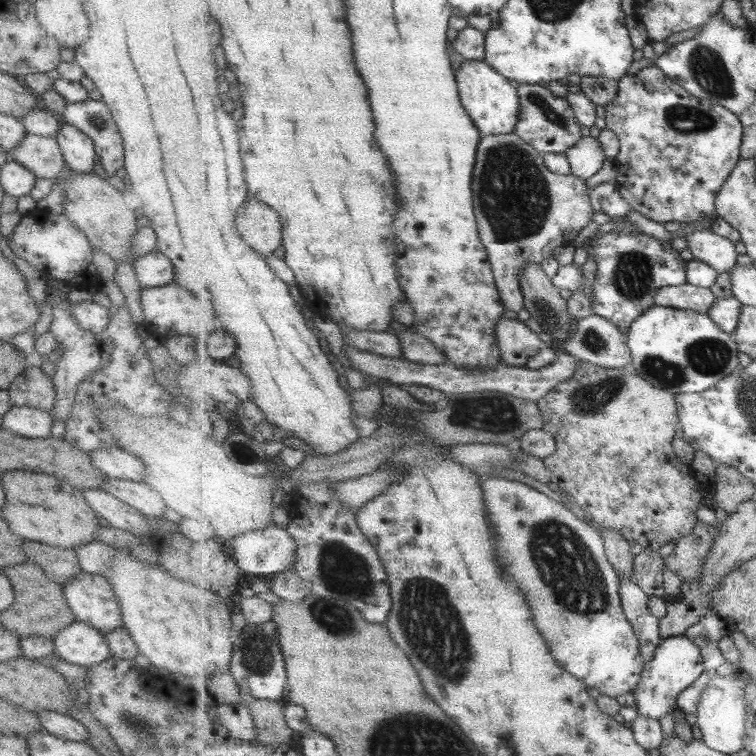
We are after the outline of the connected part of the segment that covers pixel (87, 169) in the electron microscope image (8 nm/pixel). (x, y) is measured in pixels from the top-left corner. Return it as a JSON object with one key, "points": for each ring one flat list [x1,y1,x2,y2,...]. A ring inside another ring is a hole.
{"points":[[61,123,54,134,64,162,75,173,91,173,97,161,92,140,69,124]]}

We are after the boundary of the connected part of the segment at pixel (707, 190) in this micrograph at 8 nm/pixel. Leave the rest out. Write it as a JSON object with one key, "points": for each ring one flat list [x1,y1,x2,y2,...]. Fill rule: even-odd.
{"points":[[655,64,650,67,645,67,632,75,624,76,619,82,619,92,617,96,605,106,606,110,606,125,608,129,614,130,615,134,619,135,621,141,620,153,616,156,619,172,615,182,618,184,618,189,621,191,623,198,629,202,633,209,647,218,657,222,682,222,689,221,700,222,706,218,711,218,716,212,717,197,722,191,723,185,732,176,732,172,736,169,738,162,741,160,741,147,744,141,744,127,740,119,737,118,731,110,727,110,725,106,721,106,706,98,699,98,697,95,691,94,685,90,684,86,677,84,672,78,665,74,664,70,657,67]]}

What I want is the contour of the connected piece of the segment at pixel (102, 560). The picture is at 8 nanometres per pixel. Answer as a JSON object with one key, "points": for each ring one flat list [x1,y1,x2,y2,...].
{"points":[[91,541,74,548,81,572,102,575,111,564,116,549,99,541]]}

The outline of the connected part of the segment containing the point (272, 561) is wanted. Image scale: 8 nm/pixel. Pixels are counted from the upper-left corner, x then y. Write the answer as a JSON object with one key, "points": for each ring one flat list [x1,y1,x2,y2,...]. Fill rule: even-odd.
{"points":[[269,526,232,538,226,547,243,573,256,577,286,571,296,563,296,542,289,531]]}

